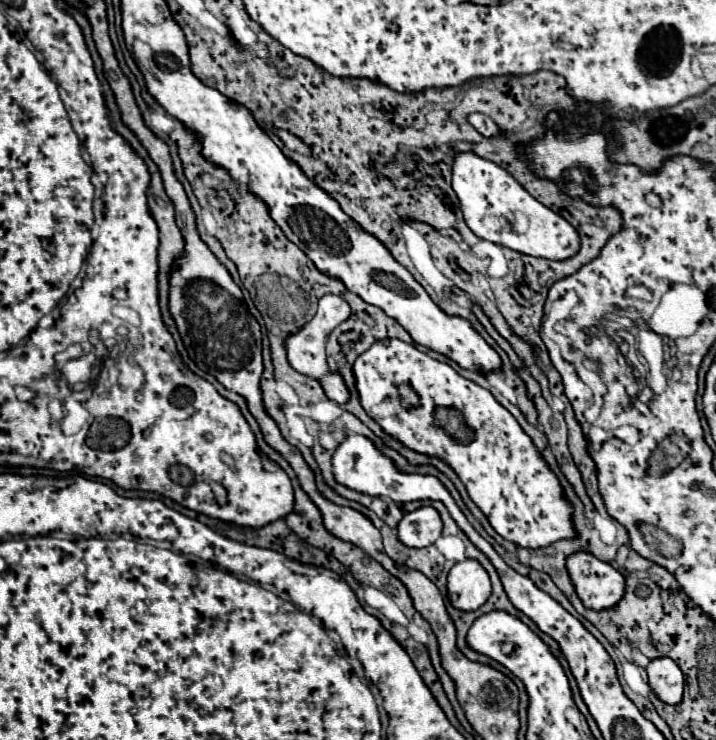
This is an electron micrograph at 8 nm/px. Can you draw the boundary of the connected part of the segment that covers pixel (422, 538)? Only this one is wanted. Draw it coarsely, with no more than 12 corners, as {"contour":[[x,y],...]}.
{"contour":[[434,507],[406,513],[398,539],[406,547],[428,547],[442,533]]}

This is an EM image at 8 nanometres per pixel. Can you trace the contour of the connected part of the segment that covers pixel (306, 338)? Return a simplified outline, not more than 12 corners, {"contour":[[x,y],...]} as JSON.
{"contour":[[324,295],[318,313],[284,341],[288,363],[343,405],[348,391],[326,363],[330,331],[348,303]]}

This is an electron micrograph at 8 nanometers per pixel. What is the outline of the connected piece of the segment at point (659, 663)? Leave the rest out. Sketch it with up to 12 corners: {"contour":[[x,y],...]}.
{"contour":[[669,657],[650,661],[650,689],[670,705],[682,701],[684,674]]}

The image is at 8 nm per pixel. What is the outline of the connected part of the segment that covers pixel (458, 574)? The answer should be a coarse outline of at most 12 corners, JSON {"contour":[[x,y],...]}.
{"contour":[[478,561],[450,569],[448,599],[460,611],[488,601],[490,577]]}

